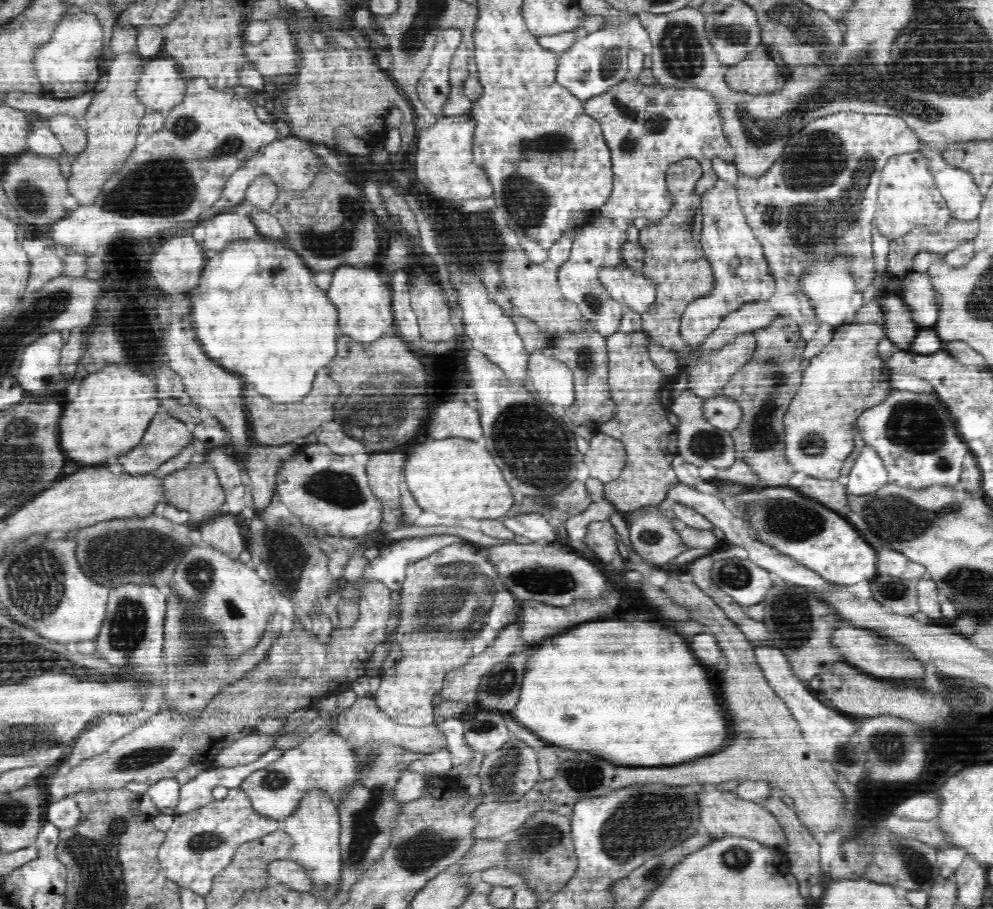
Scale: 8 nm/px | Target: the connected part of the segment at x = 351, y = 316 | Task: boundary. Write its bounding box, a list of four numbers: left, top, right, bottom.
[330,266,396,343]

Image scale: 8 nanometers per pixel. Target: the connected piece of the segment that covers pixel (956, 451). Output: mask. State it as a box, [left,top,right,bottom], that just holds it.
[857,388,969,489]

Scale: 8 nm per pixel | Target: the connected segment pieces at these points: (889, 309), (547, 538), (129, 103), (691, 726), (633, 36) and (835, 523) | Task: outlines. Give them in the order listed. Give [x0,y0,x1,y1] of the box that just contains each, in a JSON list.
[[877,292,920,352],[502,513,556,543],[68,51,148,206],[509,620,732,766],[556,18,652,104],[743,486,878,587]]

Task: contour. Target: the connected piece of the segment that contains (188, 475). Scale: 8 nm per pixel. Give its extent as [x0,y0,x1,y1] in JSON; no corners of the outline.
[164,460,226,526]

